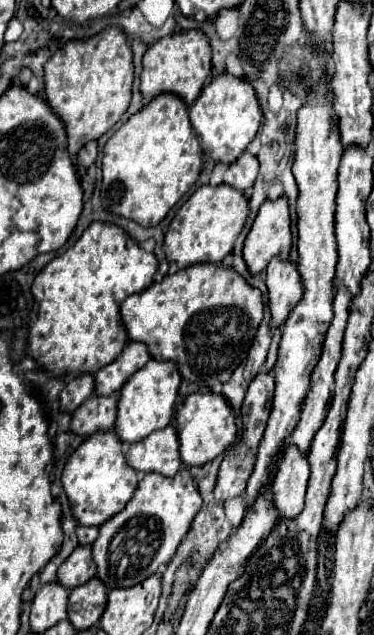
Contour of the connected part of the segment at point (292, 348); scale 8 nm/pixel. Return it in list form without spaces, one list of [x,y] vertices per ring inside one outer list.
[[[326,77],[324,83],[318,83],[312,87],[312,91],[306,95],[306,101],[302,109],[298,111],[298,131],[296,131],[296,159],[292,173],[298,183],[298,273],[302,277],[304,295],[298,301],[298,305],[292,309],[290,317],[286,319],[286,325],[282,327],[282,341],[280,341],[280,353],[274,367],[276,377],[276,393],[274,393],[274,409],[270,413],[270,421],[266,427],[266,433],[260,441],[258,459],[254,473],[248,479],[248,497],[246,505],[252,505],[254,497],[258,497],[260,487],[268,485],[272,463],[278,451],[282,449],[282,441],[290,431],[294,431],[294,425],[298,423],[300,409],[304,395],[310,387],[310,373],[314,365],[318,363],[318,357],[322,353],[322,337],[326,335],[326,329],[332,321],[332,301],[334,301],[334,273],[336,273],[336,261],[338,261],[338,245],[334,235],[334,211],[336,211],[336,175],[338,165],[344,149],[340,145],[338,137],[338,125],[332,111],[332,89],[330,89],[330,77]]]

